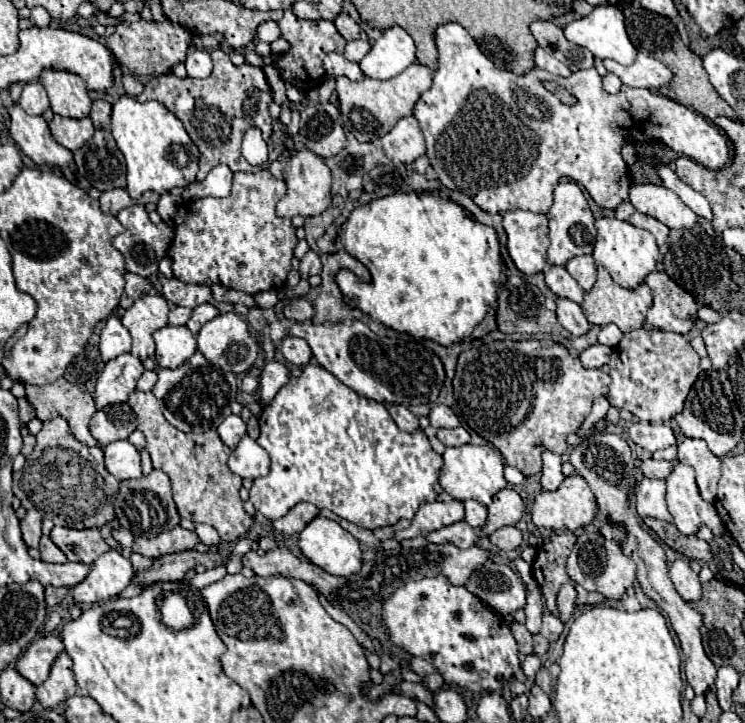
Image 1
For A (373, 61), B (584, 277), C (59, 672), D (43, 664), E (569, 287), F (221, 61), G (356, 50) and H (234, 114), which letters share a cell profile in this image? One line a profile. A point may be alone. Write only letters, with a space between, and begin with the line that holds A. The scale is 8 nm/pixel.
A
B
C
D
E
F H
G

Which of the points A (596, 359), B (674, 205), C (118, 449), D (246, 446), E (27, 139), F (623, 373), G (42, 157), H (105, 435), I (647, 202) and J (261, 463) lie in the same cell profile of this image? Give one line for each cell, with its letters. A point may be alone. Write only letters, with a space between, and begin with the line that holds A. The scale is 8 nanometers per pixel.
A
B I
C
D J
E G
F
H

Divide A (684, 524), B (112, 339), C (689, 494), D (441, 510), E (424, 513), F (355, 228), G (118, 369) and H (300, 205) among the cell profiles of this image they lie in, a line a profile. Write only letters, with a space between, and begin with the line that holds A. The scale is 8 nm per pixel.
A C
B
D E
F
G
H

